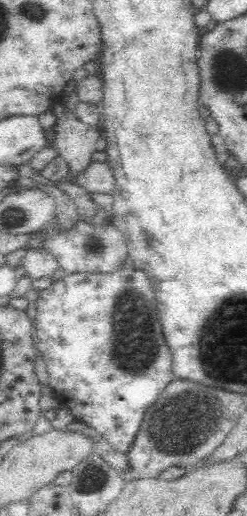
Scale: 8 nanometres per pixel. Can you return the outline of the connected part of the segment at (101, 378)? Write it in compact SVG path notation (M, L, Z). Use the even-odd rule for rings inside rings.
M125 266L115 272L66 275L53 281L49 288L40 290L34 303L37 307L34 346L47 365L49 386L55 391L58 402L71 410L74 420L96 430L115 452L129 452L145 412L174 378L171 376L169 348L165 348L161 324L155 318L157 306L149 277L143 270Z

